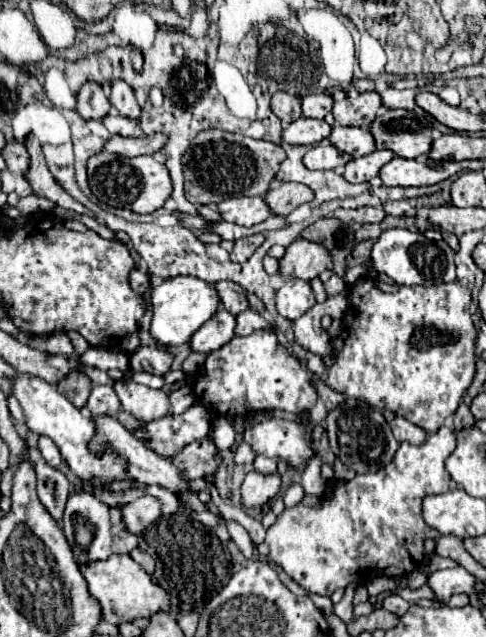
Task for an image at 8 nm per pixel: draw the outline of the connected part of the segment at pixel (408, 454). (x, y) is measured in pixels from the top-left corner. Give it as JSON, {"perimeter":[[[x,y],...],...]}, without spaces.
{"perimeter":[[[447,417],[443,427],[437,433],[427,437],[427,443],[421,447],[401,443],[393,461],[377,471],[367,475],[357,475],[351,481],[339,481],[333,487],[331,497],[323,499],[319,509],[297,505],[285,509],[275,525],[267,529],[265,543],[269,545],[269,559],[279,563],[305,591],[319,593],[331,597],[335,589],[343,589],[349,583],[367,583],[379,575],[387,577],[405,577],[413,569],[421,567],[425,559],[423,541],[425,539],[439,539],[437,531],[429,531],[425,521],[421,519],[421,499],[431,493],[449,491],[449,473],[445,469],[445,459],[455,451],[457,437],[453,429],[453,417]]]}

